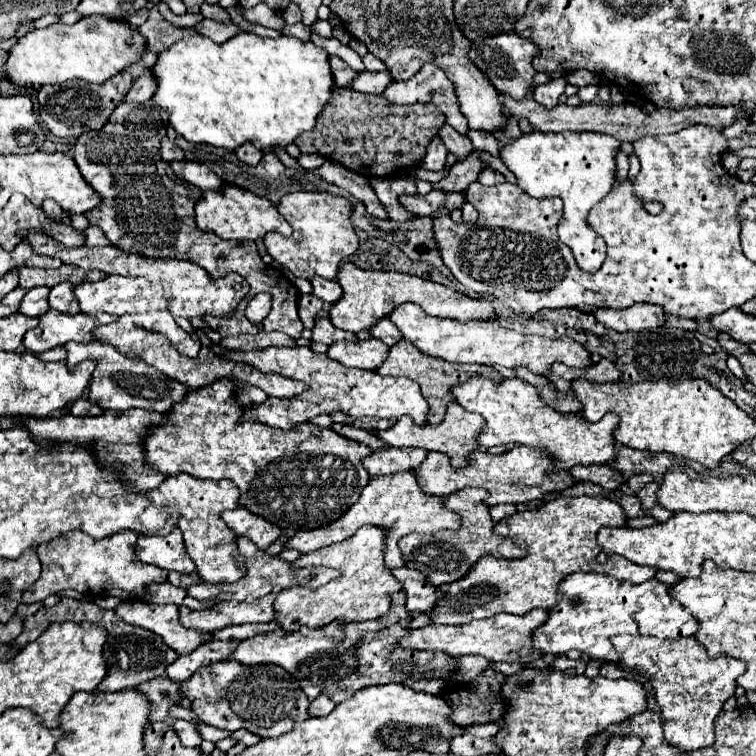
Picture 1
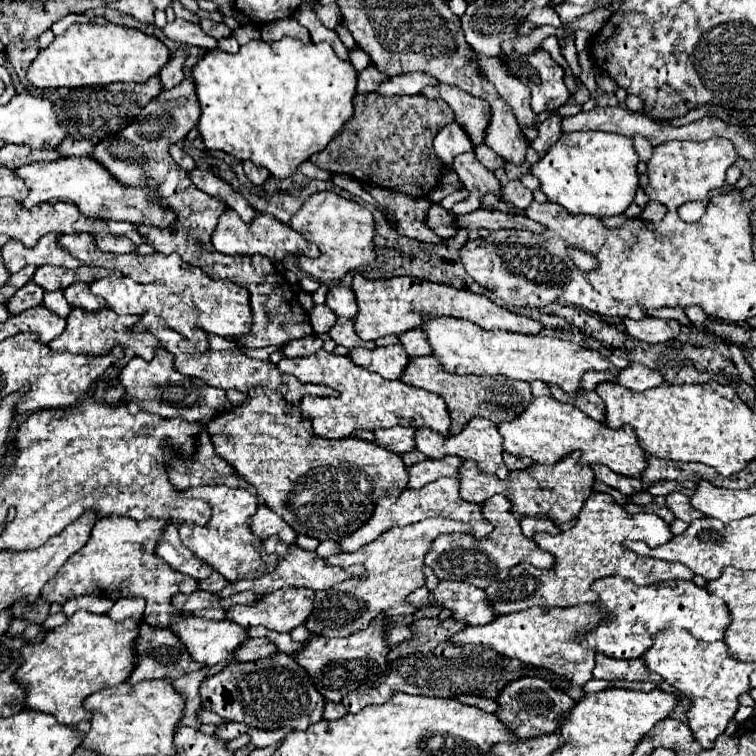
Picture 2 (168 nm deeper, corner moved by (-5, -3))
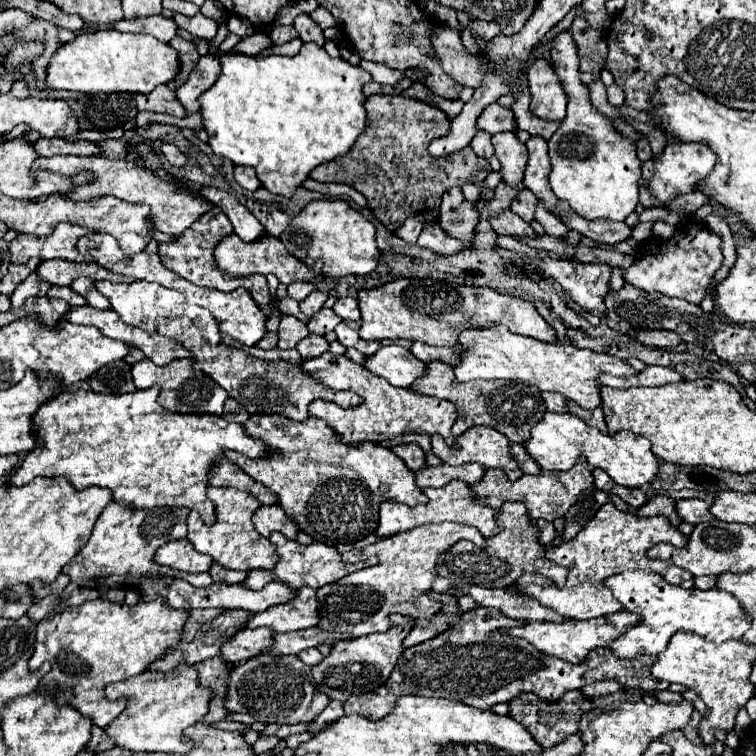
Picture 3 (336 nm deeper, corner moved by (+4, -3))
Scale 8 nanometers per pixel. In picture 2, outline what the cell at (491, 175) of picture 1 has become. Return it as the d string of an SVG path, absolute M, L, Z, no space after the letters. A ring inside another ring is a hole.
M511 180L501 186L503 200L515 204L519 210L525 210L533 202L533 192L527 190L519 180Z

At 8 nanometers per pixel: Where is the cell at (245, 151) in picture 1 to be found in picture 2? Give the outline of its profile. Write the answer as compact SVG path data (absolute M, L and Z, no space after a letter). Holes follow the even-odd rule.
M243 162L243 168L245 168L247 178L257 186L269 178L269 170L265 170L263 166L253 166L253 162Z

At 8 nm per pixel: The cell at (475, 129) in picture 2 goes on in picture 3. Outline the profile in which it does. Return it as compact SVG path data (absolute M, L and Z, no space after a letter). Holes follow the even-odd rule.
M500 104L488 106L482 116L478 118L478 130L486 130L490 134L498 132L514 132L516 130L516 120L510 108L504 108Z

